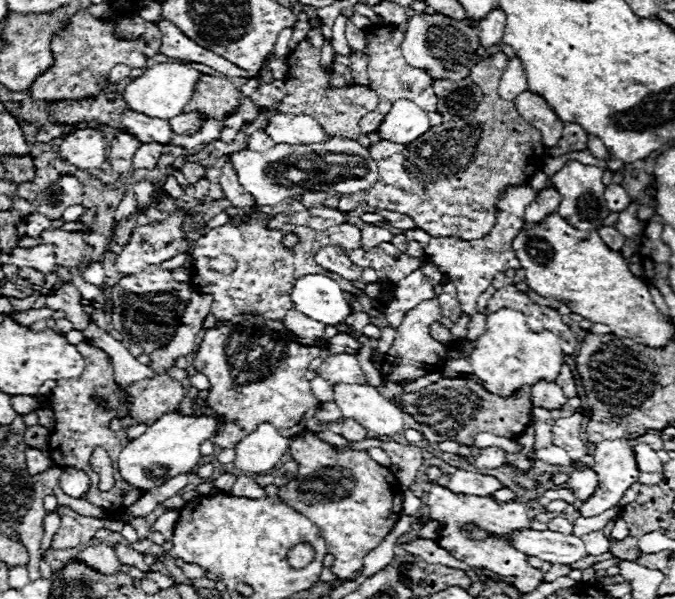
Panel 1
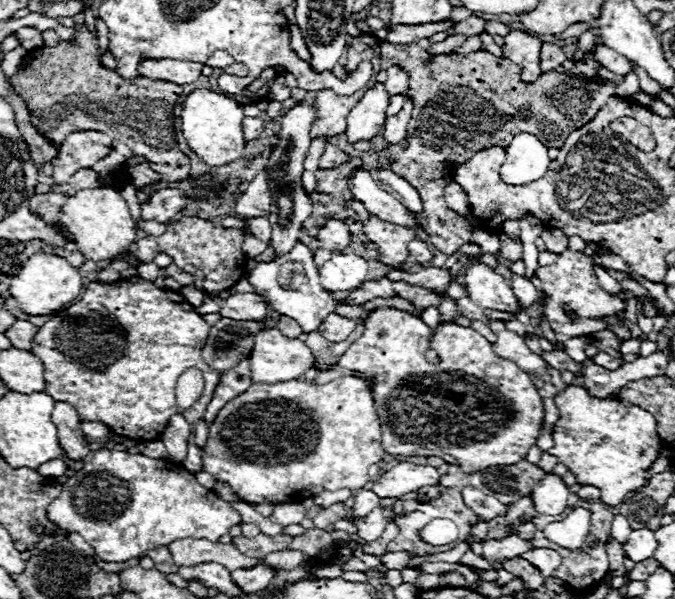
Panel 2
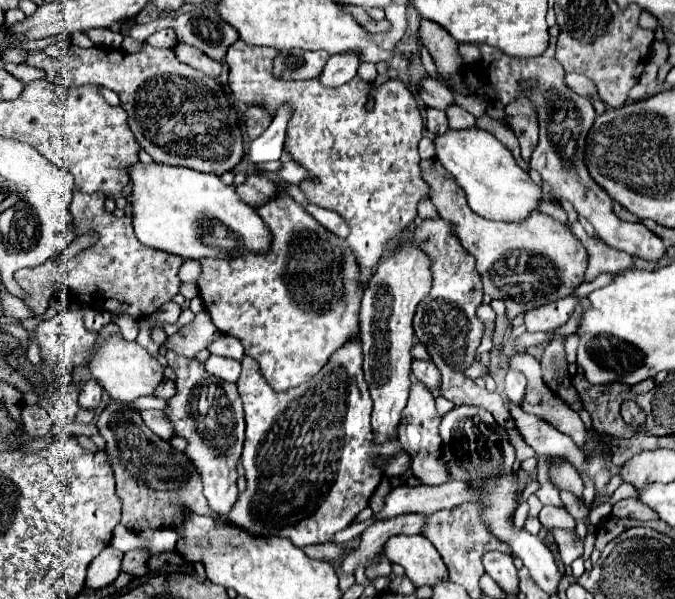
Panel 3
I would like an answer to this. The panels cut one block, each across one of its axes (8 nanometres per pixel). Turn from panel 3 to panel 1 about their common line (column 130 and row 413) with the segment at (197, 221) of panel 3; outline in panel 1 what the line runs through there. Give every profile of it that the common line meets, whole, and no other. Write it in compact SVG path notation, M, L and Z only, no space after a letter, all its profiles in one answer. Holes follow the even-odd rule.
M168 412L162 418L158 418L154 424L148 426L148 430L134 438L118 456L118 470L120 476L136 488L148 490L154 486L162 486L166 480L170 480L176 474L188 474L192 472L202 454L200 454L200 444L204 440L210 440L218 432L216 418L220 416L206 416L206 414L180 414L180 412ZM154 466L164 466L168 472L164 476L156 476L150 470Z

